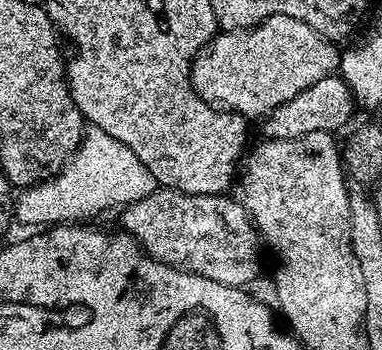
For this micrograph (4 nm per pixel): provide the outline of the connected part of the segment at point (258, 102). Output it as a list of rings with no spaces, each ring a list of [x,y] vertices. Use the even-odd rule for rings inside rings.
[[[270,16],[249,30],[222,30],[205,50],[198,53],[190,69],[190,83],[201,100],[219,109],[236,112],[246,118],[265,117],[281,104],[299,96],[320,78],[331,75],[339,67],[340,52],[331,41],[312,26],[287,16]]]

